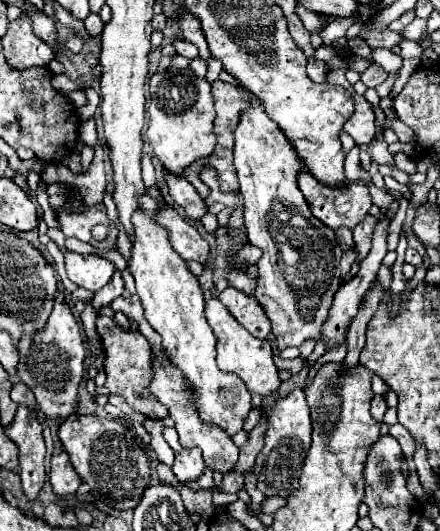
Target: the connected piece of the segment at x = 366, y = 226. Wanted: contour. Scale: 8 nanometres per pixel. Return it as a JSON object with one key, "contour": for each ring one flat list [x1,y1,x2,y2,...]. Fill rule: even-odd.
{"contour":[[368,214,368,216,366,216,360,224,356,224,354,230,352,230,352,232,354,232,354,244,356,244,356,248,358,248,358,262,364,260,364,256,366,256,368,250,370,250,372,232,374,232,376,224,378,224,378,216]]}

